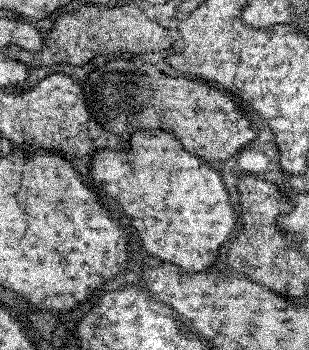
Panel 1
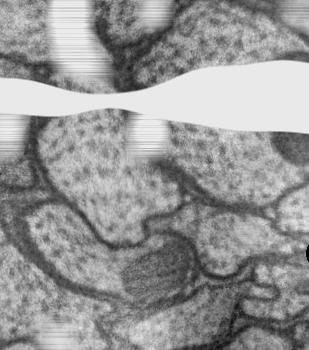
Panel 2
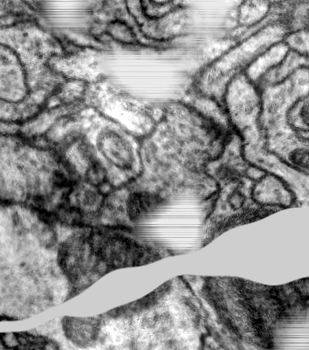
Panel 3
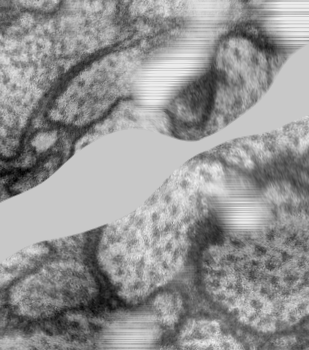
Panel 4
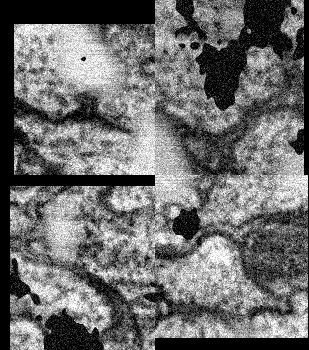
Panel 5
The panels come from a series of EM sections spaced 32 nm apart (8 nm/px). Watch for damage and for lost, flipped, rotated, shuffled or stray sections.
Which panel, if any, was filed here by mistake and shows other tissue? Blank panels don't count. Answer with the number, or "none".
3

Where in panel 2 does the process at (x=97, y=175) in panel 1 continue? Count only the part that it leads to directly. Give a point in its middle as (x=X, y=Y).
(x=89, y=153)

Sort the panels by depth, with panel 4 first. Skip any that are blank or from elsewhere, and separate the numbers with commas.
4, 1, 5, 2

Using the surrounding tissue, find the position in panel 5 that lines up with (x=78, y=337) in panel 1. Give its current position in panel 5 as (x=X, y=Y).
(x=231, y=159)

